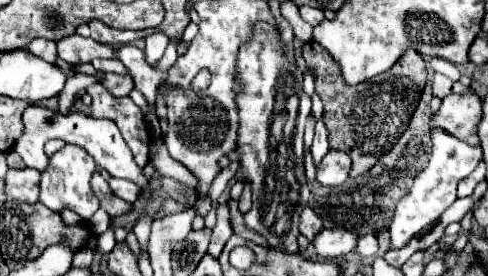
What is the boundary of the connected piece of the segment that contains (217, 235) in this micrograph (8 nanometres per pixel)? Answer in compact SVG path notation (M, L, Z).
M223 202L217 208L217 224L213 228L213 238L211 238L211 244L209 244L209 254L213 254L217 258L221 254L221 250L223 250L223 246L227 244L227 240L231 238L231 234L233 234L231 210L229 210L229 204Z

